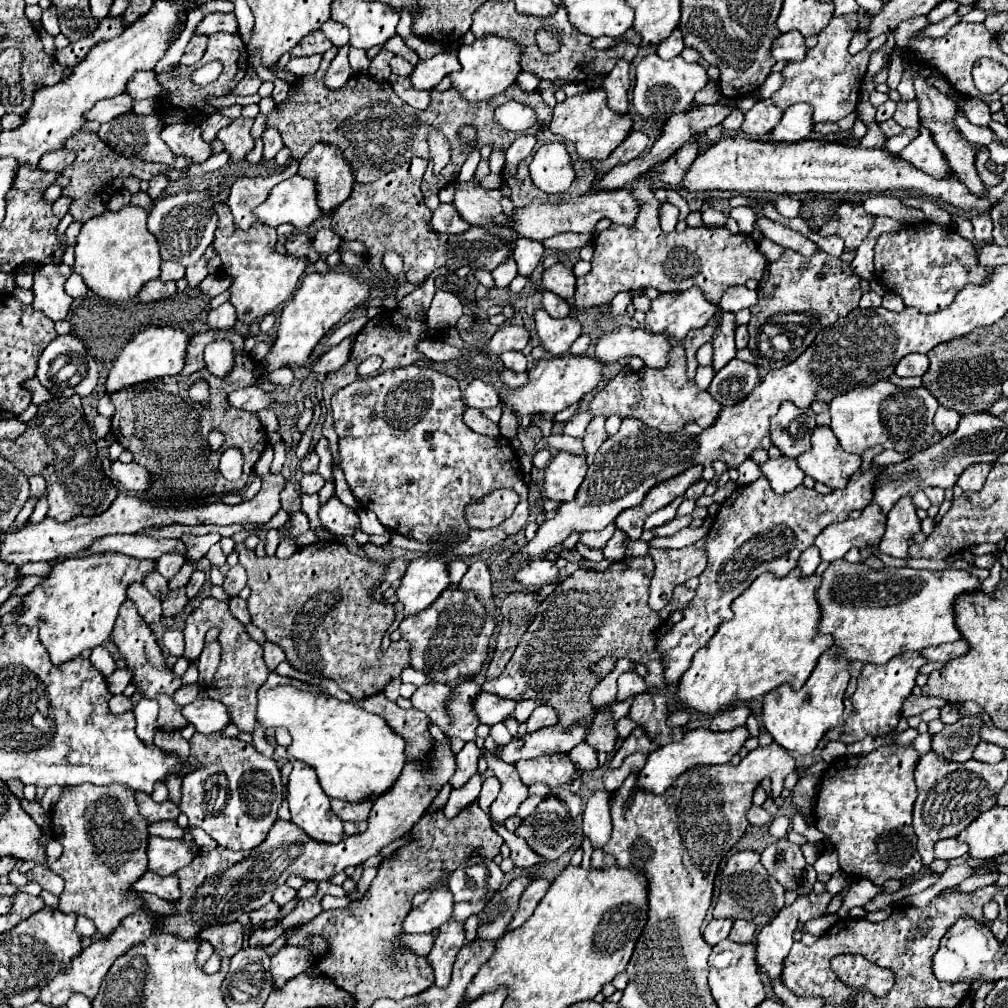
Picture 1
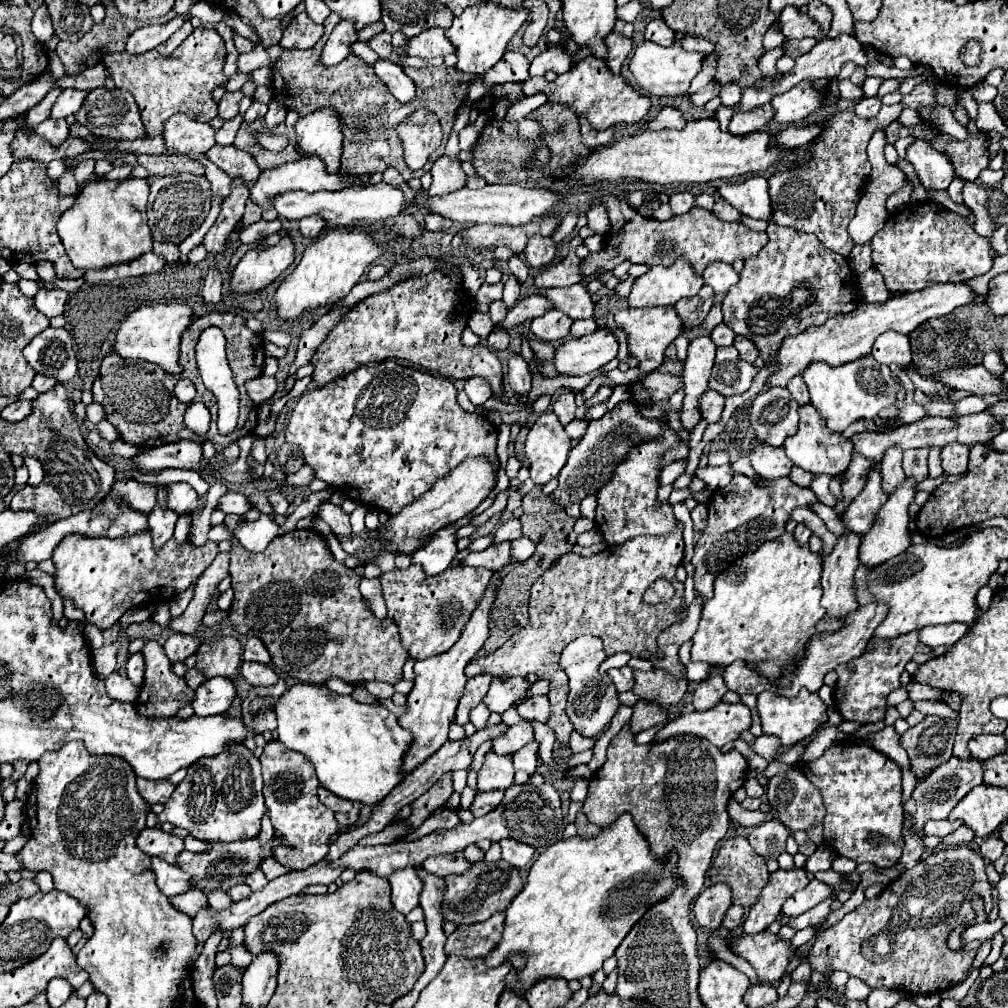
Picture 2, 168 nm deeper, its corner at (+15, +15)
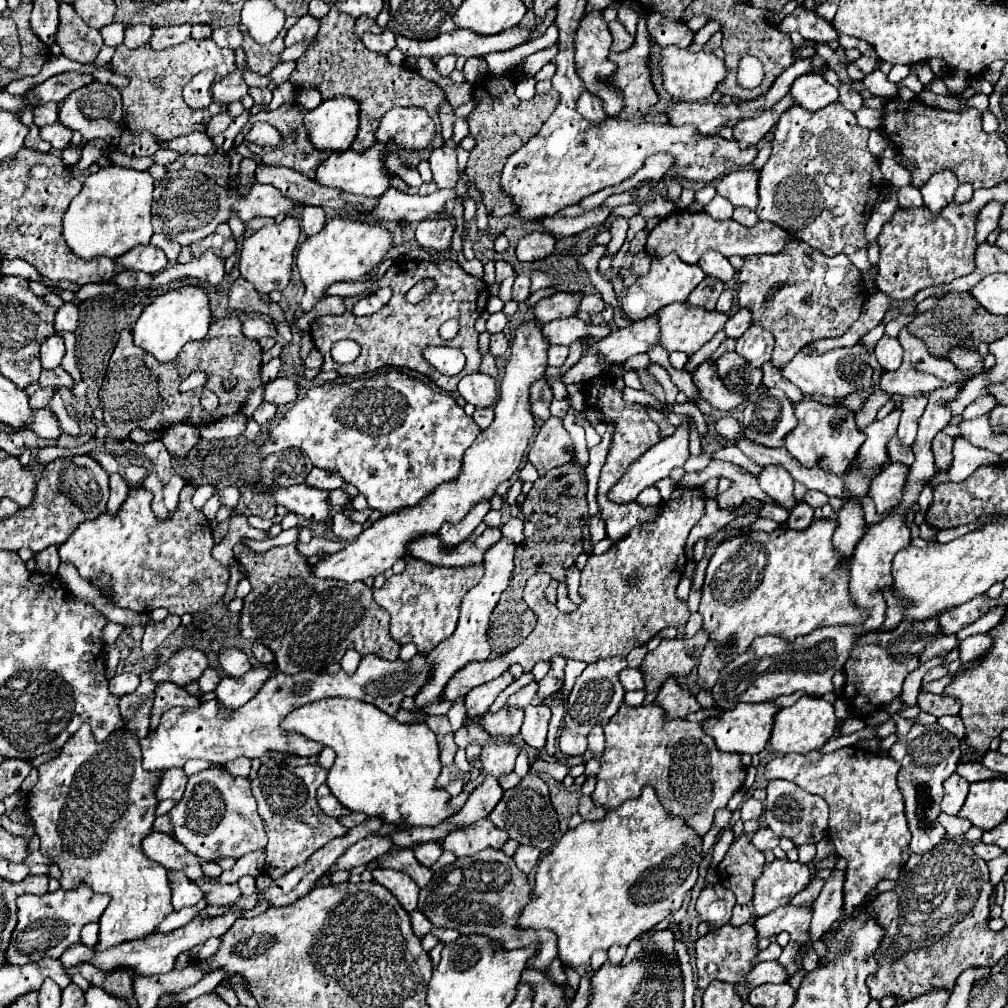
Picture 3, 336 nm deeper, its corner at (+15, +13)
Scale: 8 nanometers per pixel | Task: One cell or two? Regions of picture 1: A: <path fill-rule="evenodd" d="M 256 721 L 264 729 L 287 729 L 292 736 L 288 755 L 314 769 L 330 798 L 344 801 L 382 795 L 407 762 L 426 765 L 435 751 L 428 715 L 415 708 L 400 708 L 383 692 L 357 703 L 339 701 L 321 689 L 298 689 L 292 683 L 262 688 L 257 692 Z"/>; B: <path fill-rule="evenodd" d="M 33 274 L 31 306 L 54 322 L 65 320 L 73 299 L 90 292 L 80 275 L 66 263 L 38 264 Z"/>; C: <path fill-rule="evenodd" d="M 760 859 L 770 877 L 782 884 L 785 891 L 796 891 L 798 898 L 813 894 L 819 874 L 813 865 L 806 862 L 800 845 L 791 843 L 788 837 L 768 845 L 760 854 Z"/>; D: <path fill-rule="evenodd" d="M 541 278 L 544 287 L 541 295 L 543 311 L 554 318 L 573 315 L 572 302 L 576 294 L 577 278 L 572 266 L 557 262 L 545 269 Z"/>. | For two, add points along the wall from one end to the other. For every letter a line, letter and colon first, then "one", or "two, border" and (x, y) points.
A: two, border (361, 702), (361, 705), (366, 710), (377, 714), (404, 741), (404, 757), (407, 761)
B: two, border (72, 271), (65, 280), (63, 289), (73, 298)
C: one
D: two, border (544, 290), (550, 290), (571, 303)

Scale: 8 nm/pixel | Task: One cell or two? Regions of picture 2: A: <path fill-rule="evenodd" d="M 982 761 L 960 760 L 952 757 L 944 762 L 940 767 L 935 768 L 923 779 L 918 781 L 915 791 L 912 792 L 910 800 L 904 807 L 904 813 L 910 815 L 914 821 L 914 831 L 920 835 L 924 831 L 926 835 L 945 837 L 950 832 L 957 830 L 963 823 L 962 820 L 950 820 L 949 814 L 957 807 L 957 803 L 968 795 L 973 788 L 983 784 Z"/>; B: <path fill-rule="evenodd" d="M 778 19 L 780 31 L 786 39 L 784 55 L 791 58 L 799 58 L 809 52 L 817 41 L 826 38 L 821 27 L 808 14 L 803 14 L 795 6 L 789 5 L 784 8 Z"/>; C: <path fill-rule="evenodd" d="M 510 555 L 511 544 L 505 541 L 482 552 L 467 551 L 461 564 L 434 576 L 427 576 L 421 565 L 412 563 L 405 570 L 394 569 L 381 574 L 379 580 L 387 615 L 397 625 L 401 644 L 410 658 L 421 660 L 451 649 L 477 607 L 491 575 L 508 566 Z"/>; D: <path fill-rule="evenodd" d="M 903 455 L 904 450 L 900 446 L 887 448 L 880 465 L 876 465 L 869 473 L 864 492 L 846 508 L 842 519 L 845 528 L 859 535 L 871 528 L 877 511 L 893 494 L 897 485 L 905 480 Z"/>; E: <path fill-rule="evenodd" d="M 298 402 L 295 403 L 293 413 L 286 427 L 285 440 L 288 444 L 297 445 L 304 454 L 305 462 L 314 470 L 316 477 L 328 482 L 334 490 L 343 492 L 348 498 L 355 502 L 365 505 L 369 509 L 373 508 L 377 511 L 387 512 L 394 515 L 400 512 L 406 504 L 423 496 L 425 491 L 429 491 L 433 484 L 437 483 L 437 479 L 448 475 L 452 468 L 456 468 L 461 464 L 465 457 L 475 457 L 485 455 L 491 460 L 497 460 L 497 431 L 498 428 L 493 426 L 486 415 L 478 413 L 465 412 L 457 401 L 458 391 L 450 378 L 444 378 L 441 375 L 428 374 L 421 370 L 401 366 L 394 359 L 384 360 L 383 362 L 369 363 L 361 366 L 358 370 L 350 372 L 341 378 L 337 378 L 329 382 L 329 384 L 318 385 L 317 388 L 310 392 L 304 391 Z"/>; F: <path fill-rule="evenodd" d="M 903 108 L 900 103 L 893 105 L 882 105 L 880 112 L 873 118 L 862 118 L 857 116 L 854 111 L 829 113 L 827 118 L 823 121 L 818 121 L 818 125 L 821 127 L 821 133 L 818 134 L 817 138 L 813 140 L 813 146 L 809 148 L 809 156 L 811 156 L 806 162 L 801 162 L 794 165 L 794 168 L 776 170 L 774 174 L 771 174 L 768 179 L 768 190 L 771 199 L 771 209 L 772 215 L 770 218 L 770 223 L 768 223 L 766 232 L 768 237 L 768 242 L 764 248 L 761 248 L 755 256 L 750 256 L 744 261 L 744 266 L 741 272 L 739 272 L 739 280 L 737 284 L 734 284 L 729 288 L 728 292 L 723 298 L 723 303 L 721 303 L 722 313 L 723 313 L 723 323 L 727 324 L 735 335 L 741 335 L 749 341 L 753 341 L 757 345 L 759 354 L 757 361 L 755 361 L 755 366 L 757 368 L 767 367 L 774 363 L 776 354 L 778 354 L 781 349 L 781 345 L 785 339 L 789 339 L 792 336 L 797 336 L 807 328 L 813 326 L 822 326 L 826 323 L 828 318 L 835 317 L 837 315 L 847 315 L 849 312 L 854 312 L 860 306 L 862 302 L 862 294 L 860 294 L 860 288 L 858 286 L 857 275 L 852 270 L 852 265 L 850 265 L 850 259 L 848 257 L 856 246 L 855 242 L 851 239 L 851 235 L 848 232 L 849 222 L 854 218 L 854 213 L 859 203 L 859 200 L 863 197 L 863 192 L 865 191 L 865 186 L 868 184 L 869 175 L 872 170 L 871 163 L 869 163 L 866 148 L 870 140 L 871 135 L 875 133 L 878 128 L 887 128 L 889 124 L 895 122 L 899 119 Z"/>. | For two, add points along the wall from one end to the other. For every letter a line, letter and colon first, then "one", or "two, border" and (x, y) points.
A: two, border (947, 819), (930, 818), (922, 826), (922, 830)
B: two, border (786, 40), (810, 36), (816, 41)
C: two, border (461, 564), (482, 566), (493, 571)
D: two, border (880, 465), (881, 484), (889, 494)
E: one
F: two, border (770, 221), (795, 227), (800, 231), (810, 232), (824, 245), (847, 257)

